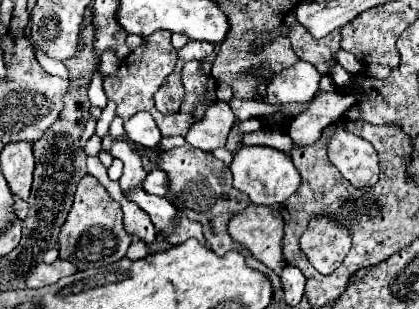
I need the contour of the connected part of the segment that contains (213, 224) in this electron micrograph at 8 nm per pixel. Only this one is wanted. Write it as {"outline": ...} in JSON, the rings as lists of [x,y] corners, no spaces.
{"outline":[[[183,144],[181,148],[173,148],[173,150],[159,150],[159,148],[145,148],[143,150],[143,158],[147,158],[155,168],[163,170],[167,174],[169,180],[169,192],[167,192],[167,200],[171,200],[171,204],[175,204],[175,208],[179,212],[183,212],[189,220],[197,220],[203,224],[203,234],[207,240],[207,246],[217,252],[219,256],[223,256],[227,250],[237,248],[239,252],[245,252],[247,264],[251,264],[253,268],[261,270],[273,284],[273,290],[281,290],[281,282],[279,276],[275,272],[271,272],[267,266],[259,264],[251,252],[247,252],[247,248],[243,248],[241,244],[235,244],[235,240],[231,240],[231,236],[227,236],[227,220],[231,220],[231,216],[235,212],[241,212],[243,208],[247,208],[247,204],[251,204],[247,200],[247,196],[243,196],[239,190],[235,190],[231,186],[233,176],[227,164],[223,164],[221,160],[213,158],[213,154],[203,152],[199,148],[193,148],[189,144]]]}

